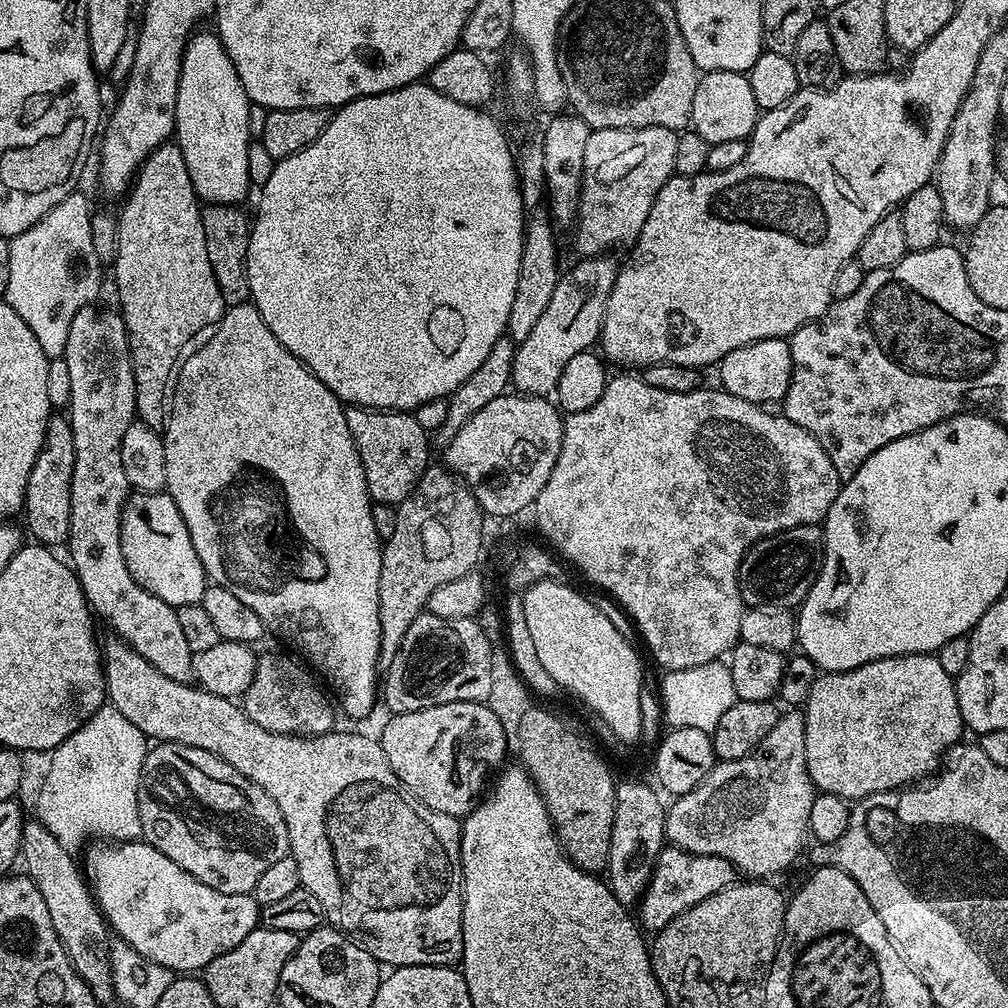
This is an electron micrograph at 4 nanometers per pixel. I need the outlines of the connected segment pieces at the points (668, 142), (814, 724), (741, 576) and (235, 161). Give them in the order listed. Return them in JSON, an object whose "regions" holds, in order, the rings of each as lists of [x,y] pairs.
{"regions":[[[[646,126],[645,128],[597,128],[586,138],[584,177],[580,187],[580,203],[576,206],[576,248],[581,257],[602,256],[611,253],[612,248],[631,246],[642,234],[646,218],[650,218],[650,206],[658,190],[675,173],[674,153],[678,146],[678,135],[671,128]]],[[[926,652],[871,660],[854,670],[817,675],[802,711],[806,726],[806,770],[812,785],[817,793],[834,794],[849,802],[872,792],[900,790],[931,777],[941,767],[945,752],[961,743],[960,735],[966,732],[958,710],[955,679],[942,670],[935,655]]],[[[803,524],[785,532],[775,532],[773,536],[767,536],[764,540],[758,541],[742,558],[738,570],[738,590],[747,607],[782,606],[796,610],[799,609],[800,603],[808,597],[810,586],[814,586],[820,573],[820,567],[823,565],[824,529],[820,524]]],[[[197,31],[189,40],[176,95],[174,143],[186,158],[197,197],[208,204],[243,205],[248,196],[248,108],[250,101],[230,54],[215,31]]]]}

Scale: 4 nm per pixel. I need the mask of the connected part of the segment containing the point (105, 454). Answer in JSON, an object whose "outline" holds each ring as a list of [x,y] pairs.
{"outline":[[[89,306],[78,310],[78,314],[74,314],[74,322],[70,322],[70,334],[66,334],[66,350],[62,357],[62,365],[64,364],[64,372],[68,375],[68,396],[72,399],[72,412],[70,411],[70,419],[72,421],[72,429],[74,430],[74,474],[70,482],[70,530],[68,531],[68,539],[66,541],[66,549],[68,548],[67,559],[70,561],[73,572],[76,573],[78,582],[84,591],[84,597],[88,599],[88,606],[92,609],[97,617],[100,616],[113,628],[115,635],[124,643],[131,646],[134,651],[146,658],[146,662],[150,662],[150,666],[154,666],[154,670],[158,670],[162,674],[166,674],[166,678],[174,678],[175,680],[187,681],[192,676],[192,656],[186,646],[186,638],[182,638],[182,629],[178,623],[178,614],[172,605],[162,602],[162,598],[158,598],[154,594],[150,594],[142,586],[138,586],[138,582],[134,582],[134,578],[130,574],[130,570],[126,570],[126,562],[122,558],[122,542],[120,541],[120,519],[122,518],[122,510],[130,495],[130,487],[127,482],[126,473],[122,468],[122,457],[119,447],[122,446],[122,436],[126,432],[126,428],[137,419],[136,414],[136,383],[134,382],[134,374],[132,373],[132,355],[128,349],[128,331],[124,325],[124,317],[119,311],[108,308],[96,308],[97,306]]]}

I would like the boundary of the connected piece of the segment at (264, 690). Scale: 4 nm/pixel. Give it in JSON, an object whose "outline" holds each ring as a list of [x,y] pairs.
{"outline":[[[268,652],[257,659],[254,678],[242,697],[245,714],[258,722],[262,730],[270,730],[274,734],[305,737],[333,731],[335,724],[332,723],[337,716],[333,701],[324,697],[325,689],[316,685],[317,677],[311,671],[299,659],[288,656],[280,652]]]}

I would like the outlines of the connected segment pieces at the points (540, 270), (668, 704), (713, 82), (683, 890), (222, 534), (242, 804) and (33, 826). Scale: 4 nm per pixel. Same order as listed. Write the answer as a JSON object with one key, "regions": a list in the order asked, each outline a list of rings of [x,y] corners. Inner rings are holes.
{"regions":[[[[541,206],[530,213],[524,228],[522,262],[518,266],[518,287],[514,290],[514,303],[510,306],[507,335],[519,342],[534,330],[538,317],[546,311],[550,297],[554,295],[554,286],[558,286],[562,275],[560,252],[556,249],[558,229],[547,207]]],[[[712,660],[702,666],[690,666],[690,670],[665,671],[664,681],[658,687],[662,720],[669,729],[693,728],[711,734],[718,726],[722,714],[736,703],[734,681],[730,678],[727,663]]],[[[718,70],[704,72],[697,79],[690,128],[702,134],[708,144],[748,140],[761,115],[762,109],[758,102],[754,102],[754,90],[750,90],[750,82],[745,73]]],[[[666,846],[660,851],[650,882],[638,901],[638,909],[640,908],[640,916],[638,912],[639,923],[645,929],[648,927],[649,933],[658,933],[671,920],[678,918],[678,914],[690,910],[690,906],[698,906],[698,902],[710,898],[710,894],[718,894],[722,890],[726,890],[731,884],[737,883],[737,880],[736,868],[722,858],[699,856],[681,848]]],[[[233,304],[225,311],[224,317],[219,324],[212,328],[215,339],[195,356],[188,367],[184,369],[183,381],[180,383],[179,395],[176,396],[175,415],[172,419],[172,427],[169,434],[164,439],[165,446],[165,489],[172,500],[178,506],[182,518],[186,522],[186,530],[190,530],[190,542],[194,542],[194,550],[198,550],[198,558],[204,567],[205,577],[211,583],[223,584],[230,590],[230,594],[236,595],[241,602],[246,602],[258,618],[262,618],[265,629],[272,632],[280,640],[285,640],[291,651],[297,657],[305,661],[312,660],[311,667],[315,669],[321,677],[328,679],[327,687],[336,691],[335,699],[338,701],[338,708],[341,713],[348,716],[368,716],[372,712],[372,707],[378,704],[378,669],[380,668],[380,619],[378,618],[378,578],[382,574],[382,554],[384,553],[382,541],[378,530],[374,530],[374,518],[372,517],[373,499],[368,495],[366,478],[362,470],[360,455],[356,449],[356,443],[352,437],[350,426],[346,426],[345,405],[334,393],[314,374],[310,369],[305,368],[304,363],[274,334],[270,334],[270,326],[262,322],[255,304]],[[260,524],[268,524],[268,528],[276,528],[276,524],[284,524],[284,528],[296,528],[300,536],[308,536],[320,552],[324,552],[323,558],[328,556],[328,567],[325,568],[328,577],[321,574],[316,578],[320,584],[288,584],[288,588],[280,588],[280,564],[276,564],[276,556],[264,564],[264,556],[260,556],[260,564],[256,564],[256,548],[260,548]]],[[[160,742],[149,747],[140,771],[138,814],[147,844],[162,850],[186,874],[194,874],[198,882],[206,882],[206,886],[222,890],[222,894],[251,894],[260,875],[290,852],[286,822],[274,798],[250,778],[238,774],[230,762],[222,762],[222,758],[194,746]]],[[[32,818],[22,830],[24,841],[20,843],[23,871],[38,886],[38,894],[46,901],[46,910],[50,913],[50,922],[54,922],[54,930],[58,930],[62,946],[70,958],[76,973],[90,986],[94,998],[101,1006],[113,1003],[112,968],[110,961],[109,929],[100,905],[96,903],[86,877],[71,851],[46,830],[39,820]]]]}

